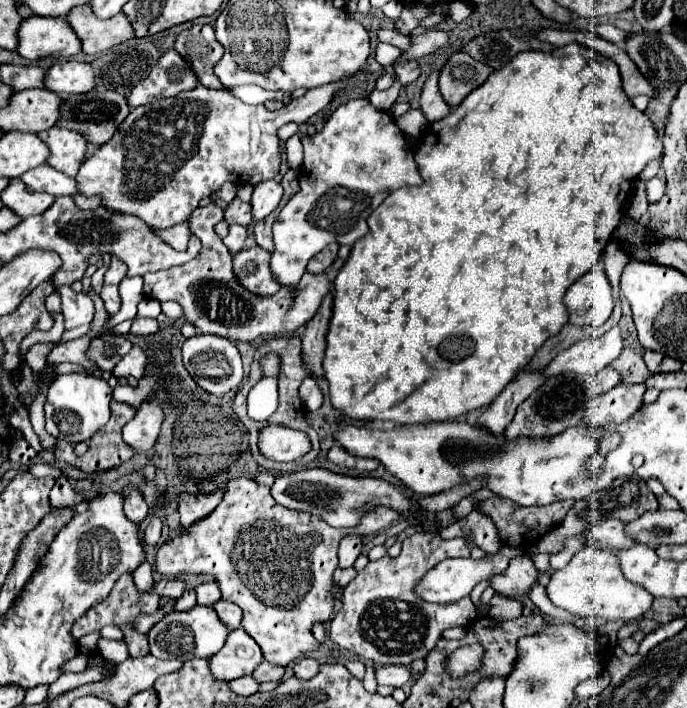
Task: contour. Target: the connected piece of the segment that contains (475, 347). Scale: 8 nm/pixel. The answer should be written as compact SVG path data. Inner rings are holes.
M571 43L567 47L553 49L551 53L525 51L503 69L491 73L489 81L485 81L481 89L471 91L471 95L465 97L453 113L433 125L431 135L423 137L419 149L415 151L423 185L391 193L379 209L371 213L367 219L367 237L353 245L349 259L333 281L333 319L327 333L327 351L323 361L333 407L345 411L351 419L381 419L397 425L417 425L457 419L473 409L491 405L517 371L531 361L537 349L569 321L567 307L563 305L565 291L599 261L603 247L609 243L611 233L625 215L627 201L631 197L629 191L633 189L639 173L647 163L661 157L661 139L647 115L635 109L625 95L617 65L587 47Z

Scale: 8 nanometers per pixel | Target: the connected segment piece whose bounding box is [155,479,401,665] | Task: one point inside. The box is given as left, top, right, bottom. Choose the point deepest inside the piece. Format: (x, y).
(275, 563)

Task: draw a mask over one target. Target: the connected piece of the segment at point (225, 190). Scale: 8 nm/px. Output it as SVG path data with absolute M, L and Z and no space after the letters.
M227 183L227 185L223 185L217 193L213 193L213 201L215 199L221 199L221 201L233 201L235 199L235 193L237 193L237 187L233 185L233 183Z

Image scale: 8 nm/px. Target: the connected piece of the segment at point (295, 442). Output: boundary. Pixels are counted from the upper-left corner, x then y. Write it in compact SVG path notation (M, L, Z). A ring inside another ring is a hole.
M263 427L259 431L257 447L261 455L273 461L295 461L311 451L307 433L299 433L287 427Z

